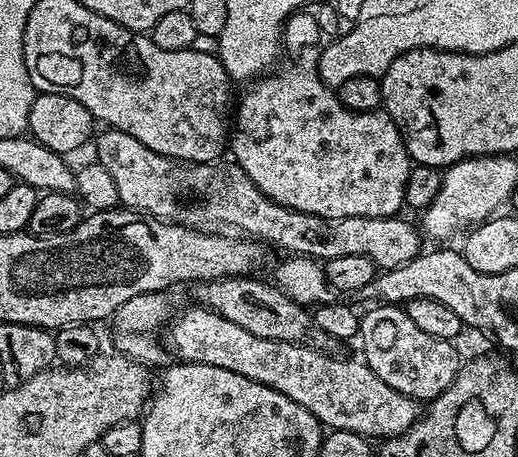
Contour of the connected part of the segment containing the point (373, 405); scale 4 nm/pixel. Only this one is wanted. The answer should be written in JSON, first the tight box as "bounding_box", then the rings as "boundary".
{"bounding_box":[165,306,420,438],"boundary":[[[202,306],[194,307],[185,309],[180,316],[178,313],[166,325],[165,347],[176,361],[221,366],[221,370],[233,370],[233,374],[241,374],[253,382],[261,382],[261,386],[269,386],[285,394],[285,398],[293,398],[297,406],[305,406],[305,410],[309,410],[309,414],[316,416],[327,430],[345,430],[368,438],[376,438],[375,436],[386,438],[400,436],[420,419],[420,405],[405,394],[393,390],[393,386],[381,382],[381,378],[377,378],[377,374],[373,374],[371,367],[362,359],[342,360],[339,354],[318,352],[317,349],[310,348],[308,344],[281,342],[273,338],[257,338],[257,334],[249,334],[249,330],[241,330],[241,326],[229,322],[229,318],[221,318],[221,314],[210,312]]]}

